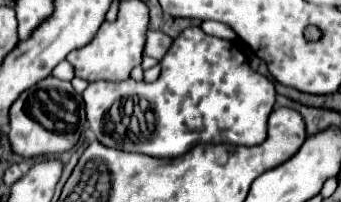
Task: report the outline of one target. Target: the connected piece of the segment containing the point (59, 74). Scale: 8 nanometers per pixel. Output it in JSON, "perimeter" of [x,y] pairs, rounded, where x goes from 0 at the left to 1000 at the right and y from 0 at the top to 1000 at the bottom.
{"perimeter":[[[185,302],[179,322],[167,322],[155,351],[150,351],[150,381],[167,381],[167,391],[179,391],[179,401],[208,401],[220,371],[214,371],[214,332],[196,312],[196,302]]]}

